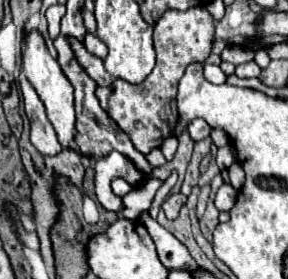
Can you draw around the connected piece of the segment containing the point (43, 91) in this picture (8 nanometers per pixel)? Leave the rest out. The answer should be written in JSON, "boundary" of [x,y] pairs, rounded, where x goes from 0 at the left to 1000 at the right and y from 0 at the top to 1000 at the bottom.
{"boundary":[[[97,111],[90,140],[83,140],[83,204],[76,204],[76,262],[90,269],[90,283],[111,297],[111,312],[125,319],[125,333],[139,341],[167,427],[188,448],[194,477],[201,477],[201,505],[215,527],[250,527],[250,498],[264,484],[257,462],[257,341],[250,341],[250,305],[229,283],[229,269],[215,262],[201,219],[167,190],[153,133],[139,111]]]}

